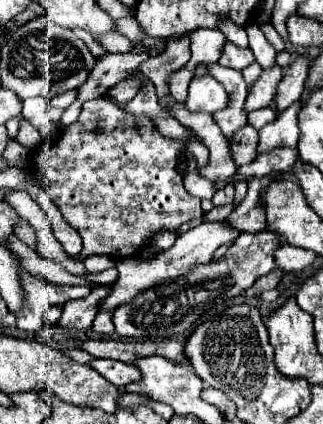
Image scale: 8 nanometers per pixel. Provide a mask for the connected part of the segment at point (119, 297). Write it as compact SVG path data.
M203 221L199 227L179 235L173 247L161 251L153 261L141 261L137 257L117 261L117 269L121 271L121 277L117 279L115 285L109 287L109 295L101 301L99 311L113 313L121 303L131 303L131 299L135 299L141 291L149 291L149 287L157 287L157 283L169 283L169 279L179 279L181 275L185 275L185 271L191 271L201 263L209 263L213 251L225 243L233 243L237 235L239 231L233 231L233 227L229 227L229 223L225 221Z

